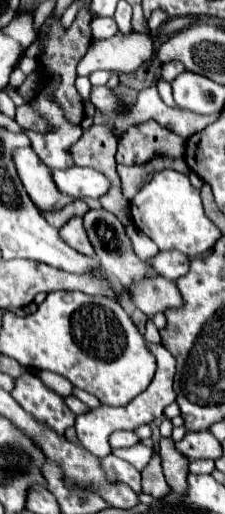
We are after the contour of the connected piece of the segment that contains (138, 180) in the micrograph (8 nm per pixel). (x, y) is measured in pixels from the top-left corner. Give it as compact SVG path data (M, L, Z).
M156 157L150 163L144 163L144 165L132 165L132 167L118 165L118 175L120 175L120 181L122 181L124 199L132 201L132 197L138 193L138 189L142 189L142 185L146 185L146 181L150 181L150 177L156 171L166 169L166 167L176 167L176 161Z

